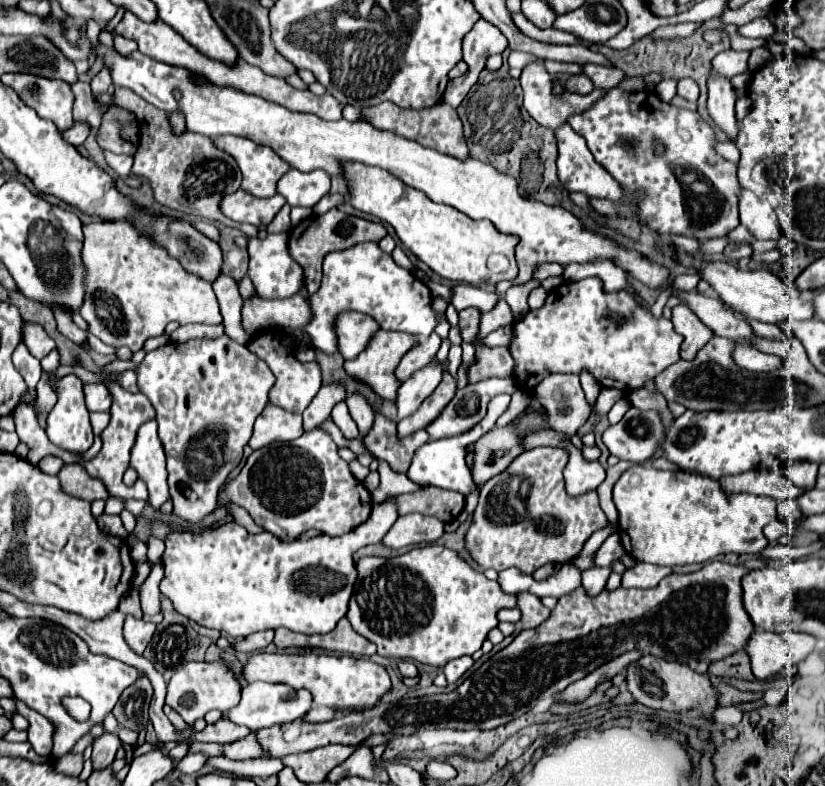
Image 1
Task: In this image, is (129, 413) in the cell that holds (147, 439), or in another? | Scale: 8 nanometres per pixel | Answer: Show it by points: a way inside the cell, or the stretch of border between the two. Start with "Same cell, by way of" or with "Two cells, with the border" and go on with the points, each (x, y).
Two cells, with the border (129, 466), (131, 460), (131, 451), (134, 447), (134, 444), (136, 443), (138, 430), (146, 422), (155, 419)

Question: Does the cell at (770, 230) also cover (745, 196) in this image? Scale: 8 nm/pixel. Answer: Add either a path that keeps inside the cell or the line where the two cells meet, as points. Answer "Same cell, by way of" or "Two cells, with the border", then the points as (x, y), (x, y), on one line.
Same cell, by way of (747, 210)

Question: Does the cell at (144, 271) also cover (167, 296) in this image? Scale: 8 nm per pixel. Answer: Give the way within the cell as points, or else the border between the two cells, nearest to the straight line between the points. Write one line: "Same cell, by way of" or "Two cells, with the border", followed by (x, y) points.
Same cell, by way of (146, 290)

